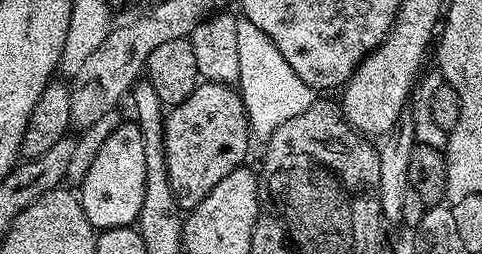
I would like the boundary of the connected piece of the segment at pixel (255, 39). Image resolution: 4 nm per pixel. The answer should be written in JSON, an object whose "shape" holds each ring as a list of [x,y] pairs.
{"shape":[[[245,16],[237,20],[237,59],[241,63],[237,88],[247,112],[247,128],[256,142],[266,143],[281,123],[289,123],[289,119],[301,115],[301,111],[309,111],[311,104],[317,100],[316,90],[311,89],[305,79],[298,77],[289,63],[285,63],[285,55],[277,51],[273,39],[269,39],[261,27],[249,23]]]}

